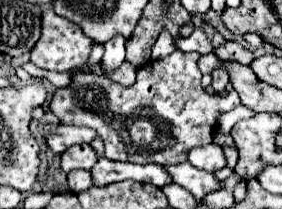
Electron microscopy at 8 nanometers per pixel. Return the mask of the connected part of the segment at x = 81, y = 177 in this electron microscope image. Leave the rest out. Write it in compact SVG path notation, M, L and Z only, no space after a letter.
M70 171L68 173L68 187L70 191L74 193L80 193L80 191L86 191L94 185L94 179L92 179L92 173L90 171Z

